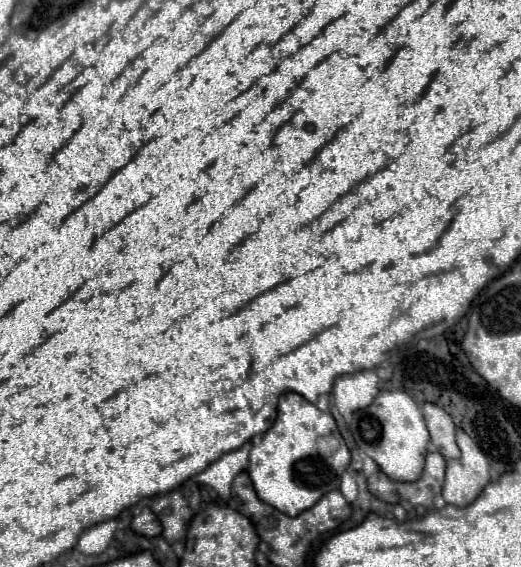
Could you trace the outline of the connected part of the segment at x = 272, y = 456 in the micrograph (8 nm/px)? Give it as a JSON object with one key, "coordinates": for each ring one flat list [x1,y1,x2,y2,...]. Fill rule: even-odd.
{"coordinates":[[285,393,279,399,273,427,251,447,249,477,261,501,293,517,313,507,327,491,339,489,341,475,349,461,351,453,335,419,329,413,319,411,301,395]]}

